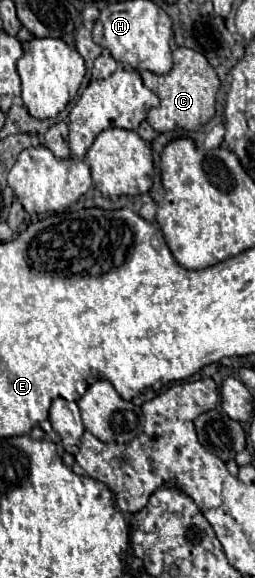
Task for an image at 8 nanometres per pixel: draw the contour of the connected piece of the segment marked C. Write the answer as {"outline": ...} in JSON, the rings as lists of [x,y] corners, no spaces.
{"outline":[[[177,48],[173,52],[173,70],[165,76],[157,76],[153,72],[141,72],[141,78],[145,86],[155,92],[161,100],[159,108],[149,110],[147,122],[155,128],[155,132],[171,132],[171,130],[185,130],[185,132],[197,132],[201,130],[215,114],[215,103],[220,80],[211,68],[211,64],[205,60],[201,52],[195,52],[191,48]]]}

